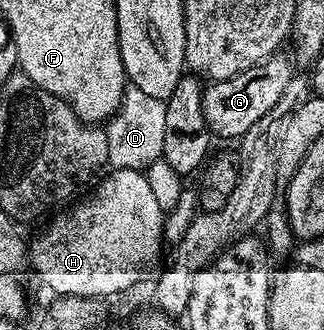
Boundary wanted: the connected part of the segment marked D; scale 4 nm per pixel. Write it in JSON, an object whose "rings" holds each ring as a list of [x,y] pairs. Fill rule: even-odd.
{"rings":[[[128,84],[120,108],[106,123],[108,166],[112,170],[147,171],[148,167],[163,159],[162,143],[166,137],[166,101],[149,96],[142,88]]]}

